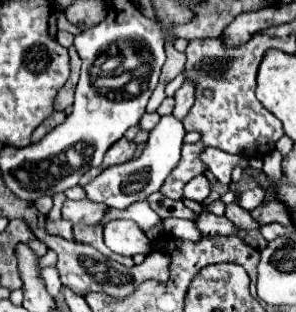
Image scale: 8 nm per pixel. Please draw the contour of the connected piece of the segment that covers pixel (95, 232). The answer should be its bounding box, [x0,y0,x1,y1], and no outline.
[73,225,107,253]

